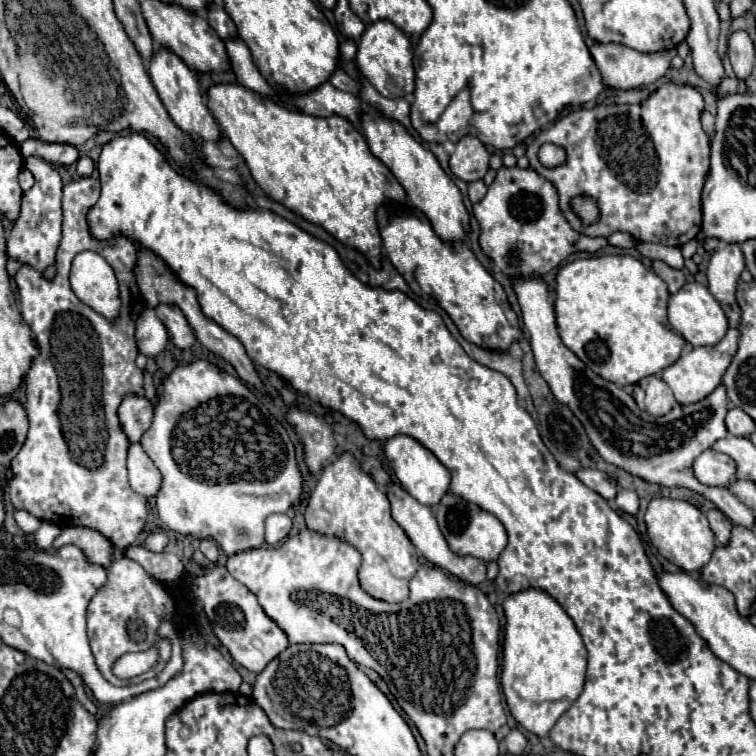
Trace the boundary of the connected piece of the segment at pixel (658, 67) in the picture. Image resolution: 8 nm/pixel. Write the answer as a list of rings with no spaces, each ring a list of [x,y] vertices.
[[[596,43],[590,49],[602,77],[604,83],[608,87],[616,87],[616,89],[636,89],[640,85],[652,85],[658,79],[662,79],[666,75],[666,71],[670,69],[670,61],[676,55],[676,49],[664,49],[664,51],[656,51],[656,53],[640,53],[636,49],[630,49],[626,45],[616,45],[616,43],[606,43],[600,45]]]

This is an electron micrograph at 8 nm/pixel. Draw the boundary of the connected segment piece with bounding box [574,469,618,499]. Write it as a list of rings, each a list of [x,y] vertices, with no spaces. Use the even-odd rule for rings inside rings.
[[[578,469],[576,473],[574,473],[588,489],[592,489],[592,491],[596,491],[598,495],[602,495],[604,499],[614,499],[616,497],[616,483],[612,481],[610,483],[610,477],[606,475],[606,473],[602,473],[602,471],[598,471],[598,469]]]

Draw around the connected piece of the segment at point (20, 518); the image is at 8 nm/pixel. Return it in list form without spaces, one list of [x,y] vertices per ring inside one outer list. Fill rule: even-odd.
[[[14,511],[14,521],[18,523],[18,527],[24,531],[24,533],[34,533],[34,529],[38,529],[38,525],[42,521],[38,521],[36,517],[32,517],[30,513],[26,511]]]

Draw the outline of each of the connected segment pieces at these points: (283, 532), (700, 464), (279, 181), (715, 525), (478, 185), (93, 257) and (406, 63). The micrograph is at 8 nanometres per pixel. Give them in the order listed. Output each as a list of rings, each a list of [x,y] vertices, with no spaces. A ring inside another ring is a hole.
[[[270,515],[266,519],[266,543],[268,545],[280,545],[288,533],[292,531],[292,521],[288,515]]]
[[[706,449],[700,453],[692,463],[694,477],[704,485],[722,487],[726,483],[734,483],[734,461],[722,453],[714,453],[712,449]]]
[[[238,83],[212,85],[206,93],[206,105],[212,111],[212,115],[218,119],[224,135],[244,157],[256,183],[264,189],[264,193],[270,199],[282,203],[284,207],[304,217],[306,221],[322,225],[338,241],[360,249],[372,265],[380,265],[382,239],[376,225],[376,207],[384,201],[402,203],[406,199],[406,193],[402,185],[394,179],[390,169],[370,153],[364,135],[360,135],[354,123],[338,115],[314,117],[314,115],[290,111],[288,107],[276,103],[274,99],[258,95]]]
[[[710,509],[710,511],[708,511],[708,521],[710,521],[710,527],[712,527],[716,539],[718,539],[722,545],[726,545],[726,541],[728,541],[728,537],[730,537],[732,523],[730,523],[730,521],[726,519],[726,515],[724,515],[722,511],[718,511],[718,509]]]
[[[474,181],[474,183],[468,183],[468,197],[472,203],[478,203],[484,195],[486,195],[488,187],[482,183],[482,181]]]
[[[82,251],[72,261],[70,285],[76,297],[108,321],[120,317],[120,293],[112,267],[94,251]]]
[[[376,21],[368,25],[366,33],[362,33],[358,41],[358,53],[356,53],[356,65],[362,71],[362,75],[382,93],[384,97],[396,99],[406,97],[414,91],[414,49],[408,41],[408,37],[390,21]]]

